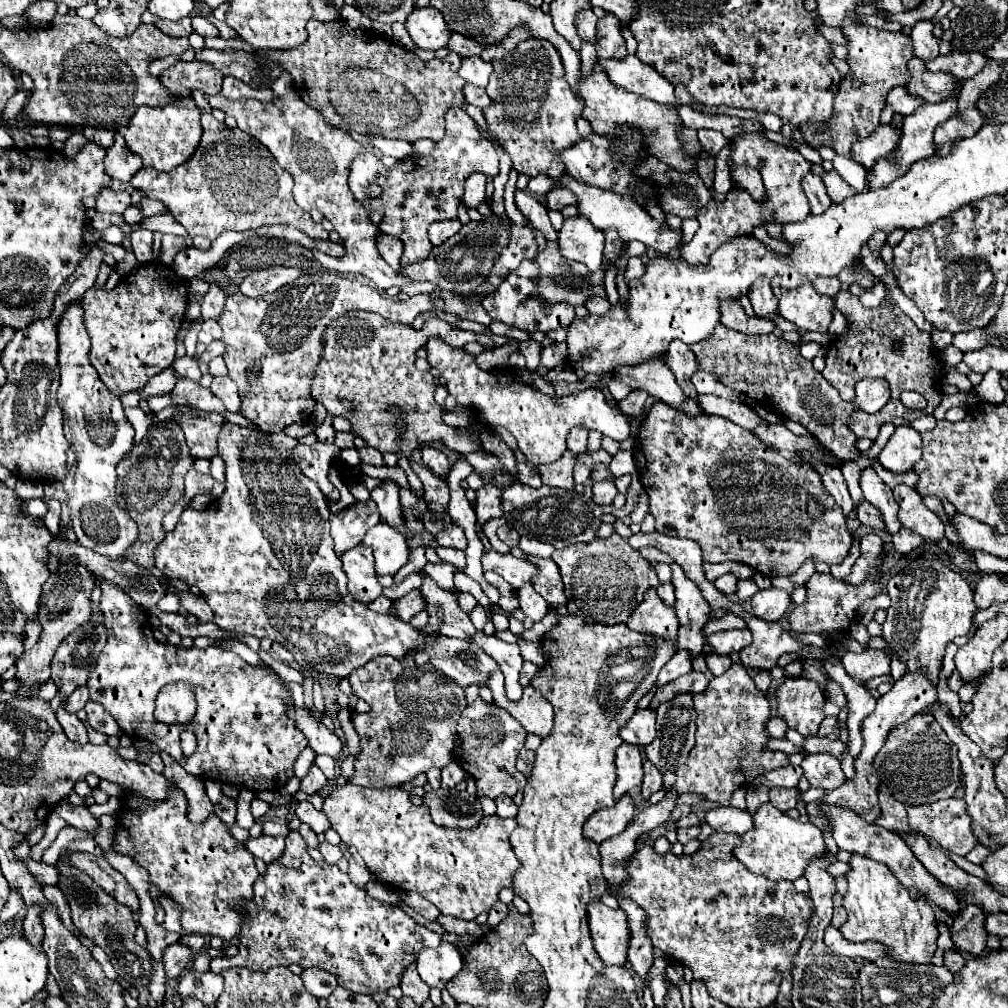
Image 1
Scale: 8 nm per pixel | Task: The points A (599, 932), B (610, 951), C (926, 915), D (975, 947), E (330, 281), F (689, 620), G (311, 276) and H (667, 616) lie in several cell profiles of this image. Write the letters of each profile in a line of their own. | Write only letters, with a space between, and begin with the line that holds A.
A B
C
D
E G
F
H

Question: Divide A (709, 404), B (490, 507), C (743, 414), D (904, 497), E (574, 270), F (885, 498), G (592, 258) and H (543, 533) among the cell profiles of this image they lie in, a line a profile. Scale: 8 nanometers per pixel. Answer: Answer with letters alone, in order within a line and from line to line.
A C
B
D
E
F
G
H

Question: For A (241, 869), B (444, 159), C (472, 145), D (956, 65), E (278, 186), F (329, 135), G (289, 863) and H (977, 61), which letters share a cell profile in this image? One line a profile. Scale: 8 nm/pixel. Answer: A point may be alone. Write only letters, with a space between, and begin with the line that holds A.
A
B C
D H
E
F
G

